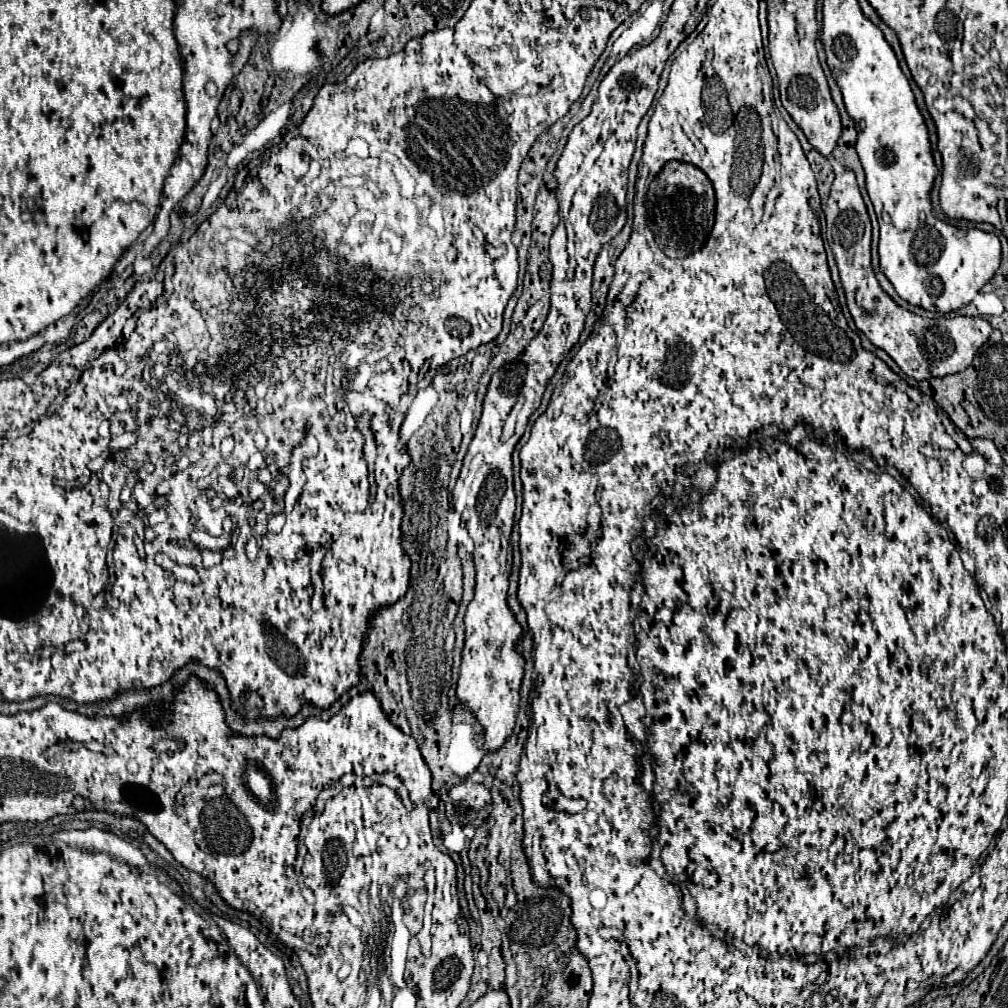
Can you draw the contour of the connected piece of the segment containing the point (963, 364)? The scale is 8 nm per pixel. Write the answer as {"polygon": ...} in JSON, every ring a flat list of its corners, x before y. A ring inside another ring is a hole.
{"polygon":[[853,173,837,175,825,205,825,217,827,229,831,229,826,237,833,251,847,305,857,329,863,331,875,347,883,349,909,377,917,381,965,371,979,347,989,339,991,325,983,317,941,317,939,331,937,319,923,319,921,315,899,307,881,289,871,269,871,221]]}

